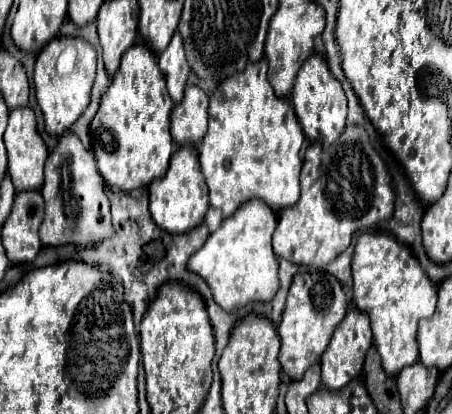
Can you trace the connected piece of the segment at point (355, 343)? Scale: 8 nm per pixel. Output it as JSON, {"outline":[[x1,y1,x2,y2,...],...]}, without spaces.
{"outline":[[354,304,348,306,348,312,340,326,336,328,326,352,322,354,322,382,328,390,340,390,344,388,350,380,362,376,362,366,364,366,364,356,366,350,372,346,372,330,370,330,370,318,362,310,356,310]]}

